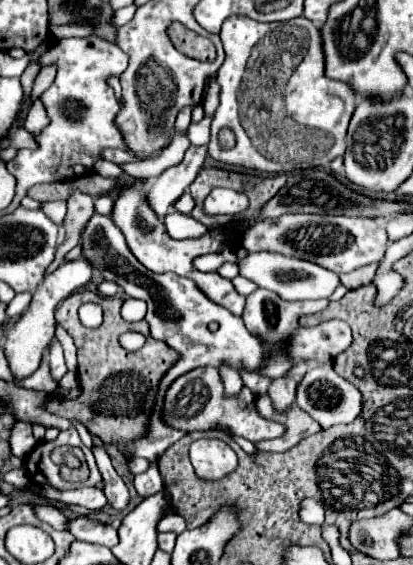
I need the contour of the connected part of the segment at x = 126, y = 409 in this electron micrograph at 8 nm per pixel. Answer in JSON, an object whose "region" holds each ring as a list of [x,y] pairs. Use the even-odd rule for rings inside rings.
{"region":[[[79,290],[67,296],[55,310],[55,320],[63,326],[69,336],[75,340],[77,346],[77,360],[79,360],[79,382],[83,386],[83,394],[75,400],[63,400],[59,396],[51,396],[45,408],[53,414],[63,418],[77,418],[87,430],[101,438],[103,442],[111,444],[125,444],[131,438],[139,438],[145,434],[145,424],[149,418],[149,410],[153,406],[155,390],[165,374],[165,370],[175,362],[177,352],[171,350],[167,344],[153,340],[149,336],[149,324],[145,320],[139,322],[125,322],[119,316],[119,308],[123,304],[121,296],[105,298],[91,290]],[[83,302],[97,302],[103,308],[103,324],[99,328],[85,328],[77,316],[77,308]],[[123,332],[141,332],[147,336],[147,342],[137,352],[127,352],[119,346],[119,334]]]}

